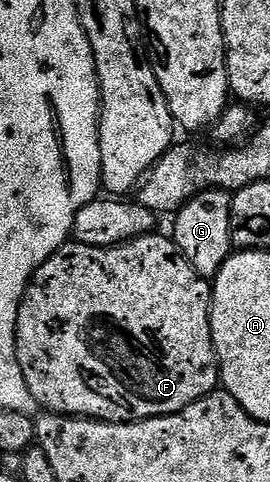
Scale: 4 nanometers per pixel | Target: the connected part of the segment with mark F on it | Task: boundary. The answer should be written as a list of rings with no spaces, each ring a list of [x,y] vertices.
[[[161,232],[145,234],[119,246],[96,248],[88,244],[69,241],[30,277],[22,297],[16,320],[16,356],[20,372],[24,372],[24,384],[37,400],[43,411],[52,414],[67,414],[69,418],[95,418],[97,422],[142,422],[146,418],[165,418],[168,414],[180,412],[193,402],[199,402],[219,385],[218,357],[212,344],[210,327],[210,292],[212,286],[200,277],[192,264],[178,251],[173,237],[166,238]]]

